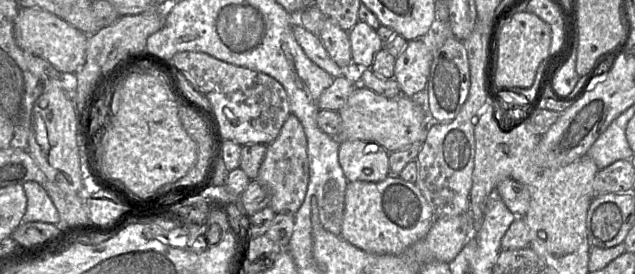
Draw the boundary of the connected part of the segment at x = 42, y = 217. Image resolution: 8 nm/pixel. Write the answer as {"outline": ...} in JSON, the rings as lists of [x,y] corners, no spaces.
{"outline":[[[28,181],[22,186],[26,194],[27,206],[21,219],[21,224],[35,221],[54,225],[61,224],[58,210],[46,190],[40,184]]]}

